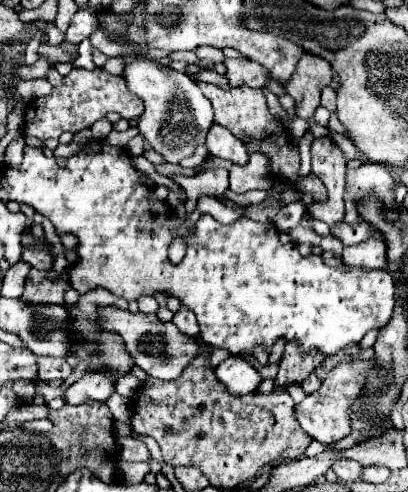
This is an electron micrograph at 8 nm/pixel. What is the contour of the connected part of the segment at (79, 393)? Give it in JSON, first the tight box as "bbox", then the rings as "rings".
{"bbox":[66,372,114,406],"rings":[[[88,372],[66,390],[66,402],[74,406],[90,400],[106,402],[112,394],[114,394],[114,382],[110,378],[98,372]]]}

